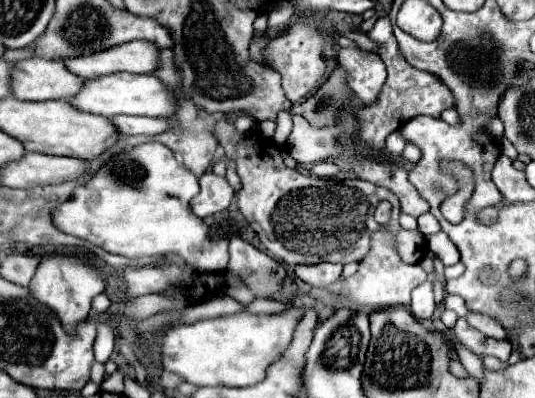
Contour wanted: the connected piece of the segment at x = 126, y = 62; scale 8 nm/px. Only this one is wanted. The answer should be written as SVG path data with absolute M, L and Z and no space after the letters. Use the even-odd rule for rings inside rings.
M130 41L96 55L86 55L84 59L66 59L64 63L84 79L96 79L118 71L152 73L160 67L160 49L150 41Z

